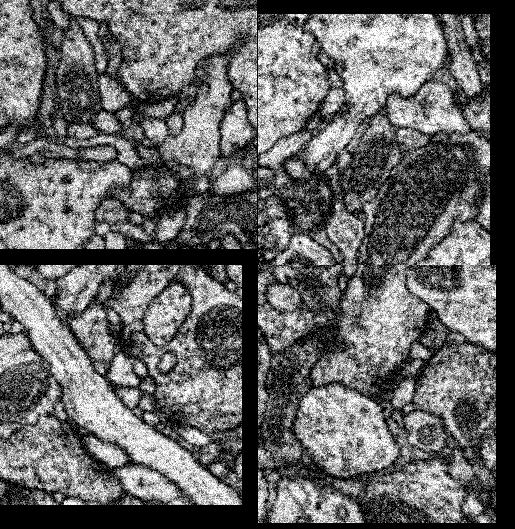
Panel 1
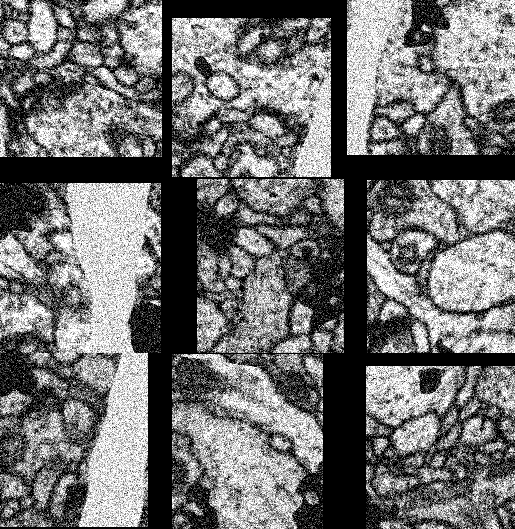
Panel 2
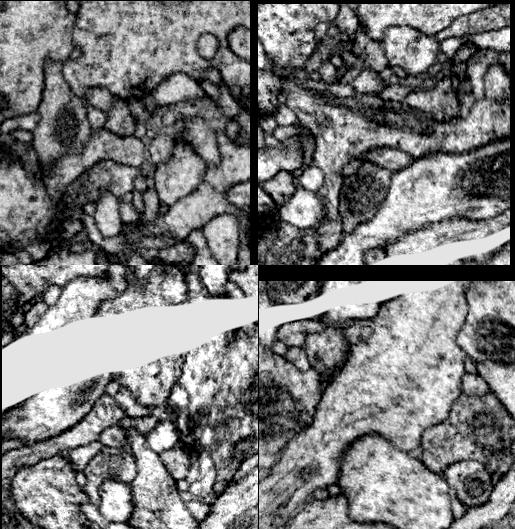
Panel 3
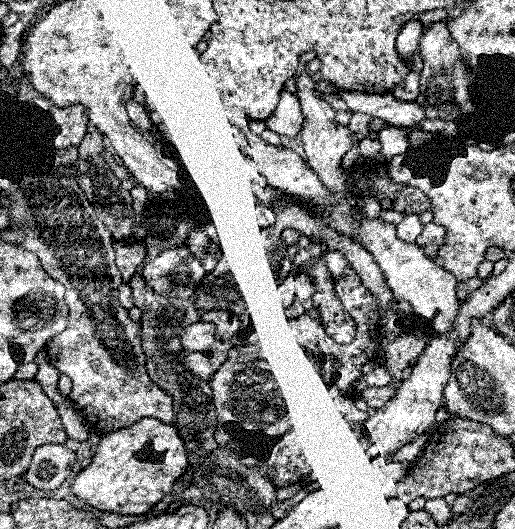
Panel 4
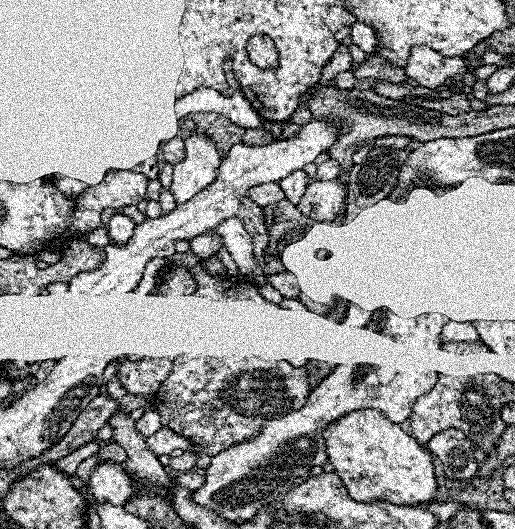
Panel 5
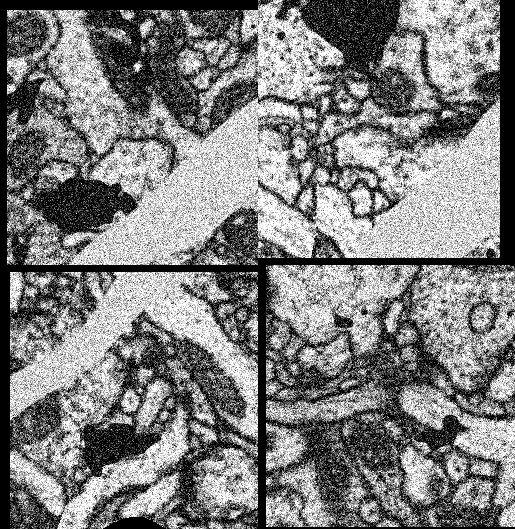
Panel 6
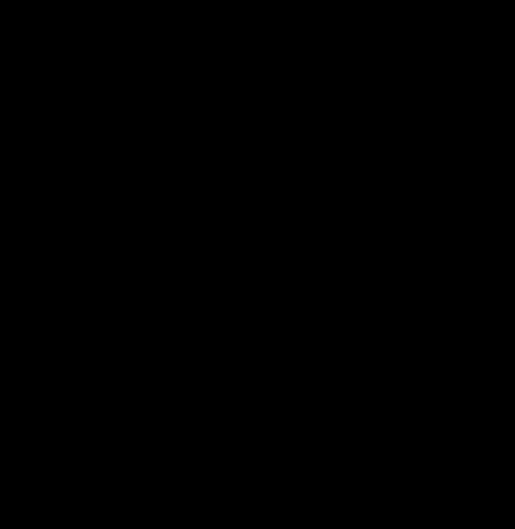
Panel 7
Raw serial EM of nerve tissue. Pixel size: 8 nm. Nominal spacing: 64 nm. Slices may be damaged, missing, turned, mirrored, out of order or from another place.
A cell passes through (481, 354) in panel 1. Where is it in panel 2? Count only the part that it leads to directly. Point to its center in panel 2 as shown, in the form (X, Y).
(401, 198)

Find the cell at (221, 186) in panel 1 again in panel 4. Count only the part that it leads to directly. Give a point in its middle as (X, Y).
(90, 51)

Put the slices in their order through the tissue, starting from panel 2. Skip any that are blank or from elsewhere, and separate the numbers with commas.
2, 3, 5, 6, 4, 1

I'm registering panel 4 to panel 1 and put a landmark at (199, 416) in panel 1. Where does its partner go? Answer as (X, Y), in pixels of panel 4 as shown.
(282, 471)

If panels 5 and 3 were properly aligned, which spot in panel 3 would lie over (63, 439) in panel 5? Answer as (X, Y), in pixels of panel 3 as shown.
(72, 432)

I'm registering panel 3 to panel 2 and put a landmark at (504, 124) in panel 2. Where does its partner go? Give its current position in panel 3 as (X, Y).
(4, 117)

